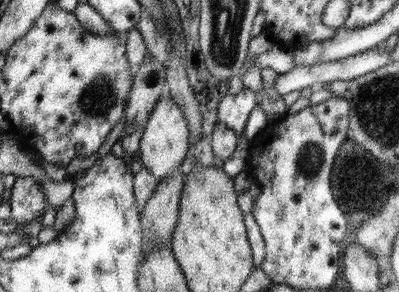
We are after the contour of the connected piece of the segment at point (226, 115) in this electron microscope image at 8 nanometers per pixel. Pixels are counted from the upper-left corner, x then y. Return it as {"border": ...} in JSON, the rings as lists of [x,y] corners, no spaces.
{"border":[[[243,88],[237,94],[227,94],[218,107],[218,121],[235,133],[243,134],[249,113],[255,109],[255,92]]]}

